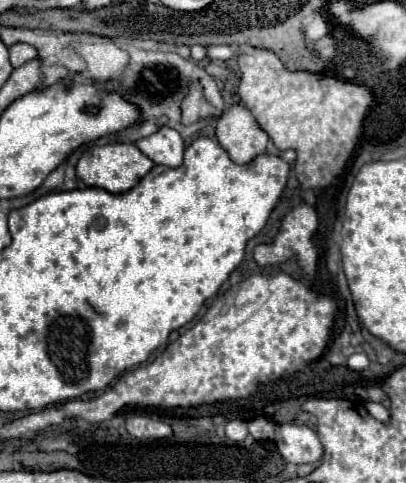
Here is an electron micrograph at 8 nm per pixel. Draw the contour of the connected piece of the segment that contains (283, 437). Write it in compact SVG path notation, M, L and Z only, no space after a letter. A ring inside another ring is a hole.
M277 425L275 443L287 463L315 463L323 457L323 445L319 441L319 435L307 425Z

